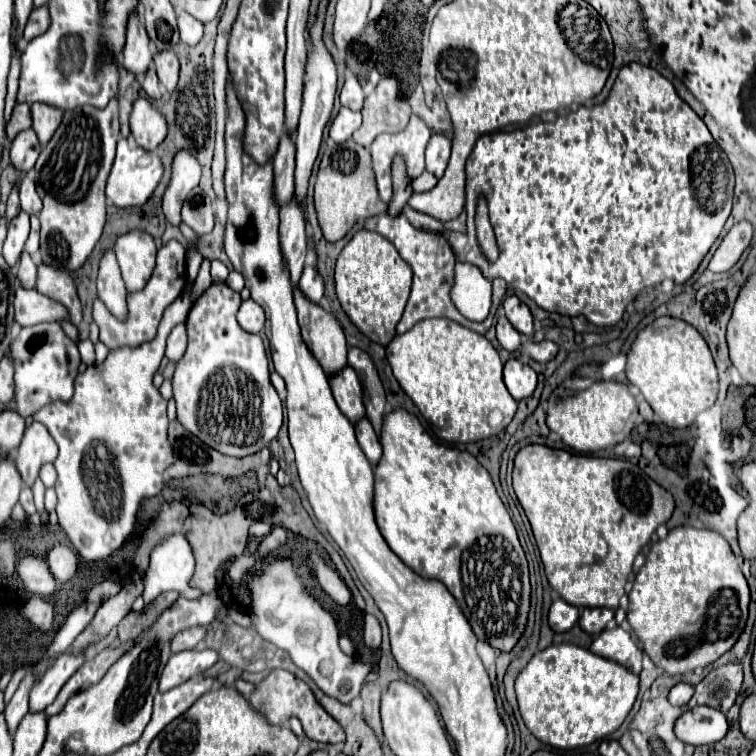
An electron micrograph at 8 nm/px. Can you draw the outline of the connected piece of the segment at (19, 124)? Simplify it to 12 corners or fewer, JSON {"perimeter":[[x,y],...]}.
{"perimeter":[[17,104],[7,124],[7,138],[31,128],[31,110]]}

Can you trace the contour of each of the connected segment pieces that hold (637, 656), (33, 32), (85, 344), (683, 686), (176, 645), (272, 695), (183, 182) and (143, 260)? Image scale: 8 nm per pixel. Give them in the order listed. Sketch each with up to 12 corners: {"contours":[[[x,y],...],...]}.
{"contours":[[[623,628],[603,630],[593,654],[641,672],[643,652]],[[49,4],[35,8],[27,20],[23,40],[31,42],[51,26]],[[78,343],[81,361],[90,366],[95,362],[94,344]],[[679,682],[669,692],[673,706],[685,706],[693,696],[693,686]],[[189,628],[171,638],[171,652],[191,650],[205,638],[205,628]],[[273,670],[249,702],[271,724],[297,716],[311,740],[345,732],[287,670]],[[189,152],[173,160],[173,178],[163,196],[169,224],[181,224],[187,194],[201,168]],[[143,230],[115,242],[127,290],[141,290],[155,268],[155,242]]]}

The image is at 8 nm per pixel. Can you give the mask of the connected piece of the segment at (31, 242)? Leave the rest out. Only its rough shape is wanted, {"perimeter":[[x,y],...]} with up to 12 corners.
{"perimeter":[[31,216],[31,234],[25,250],[31,256],[39,250],[39,220]]}

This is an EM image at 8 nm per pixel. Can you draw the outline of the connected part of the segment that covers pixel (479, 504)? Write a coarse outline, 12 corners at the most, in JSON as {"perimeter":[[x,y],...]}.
{"perimeter":[[383,418],[373,512],[509,652],[529,568],[489,472]]}

